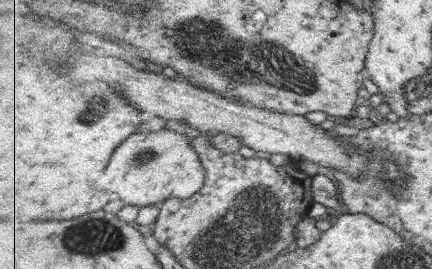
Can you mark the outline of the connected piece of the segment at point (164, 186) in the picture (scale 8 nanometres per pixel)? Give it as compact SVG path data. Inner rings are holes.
M165 128L130 136L128 142L116 150L108 173L115 184L116 197L139 208L161 205L172 198L194 197L206 183L206 168L192 142L188 142L184 134Z

